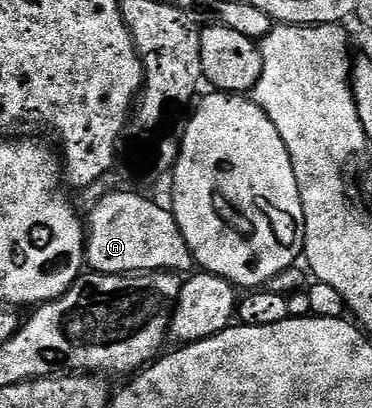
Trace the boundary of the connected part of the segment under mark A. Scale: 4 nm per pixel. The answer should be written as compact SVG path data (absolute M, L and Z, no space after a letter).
M117 190L114 194L105 194L93 206L89 218L87 214L87 237L85 239L85 261L88 269L94 274L155 274L158 272L168 272L178 276L185 276L194 269L193 253L187 244L187 240L183 236L183 232L177 223L176 213L172 209L169 210L165 206L160 206L157 202L152 202L149 198L144 198L141 194L132 194L129 190Z

